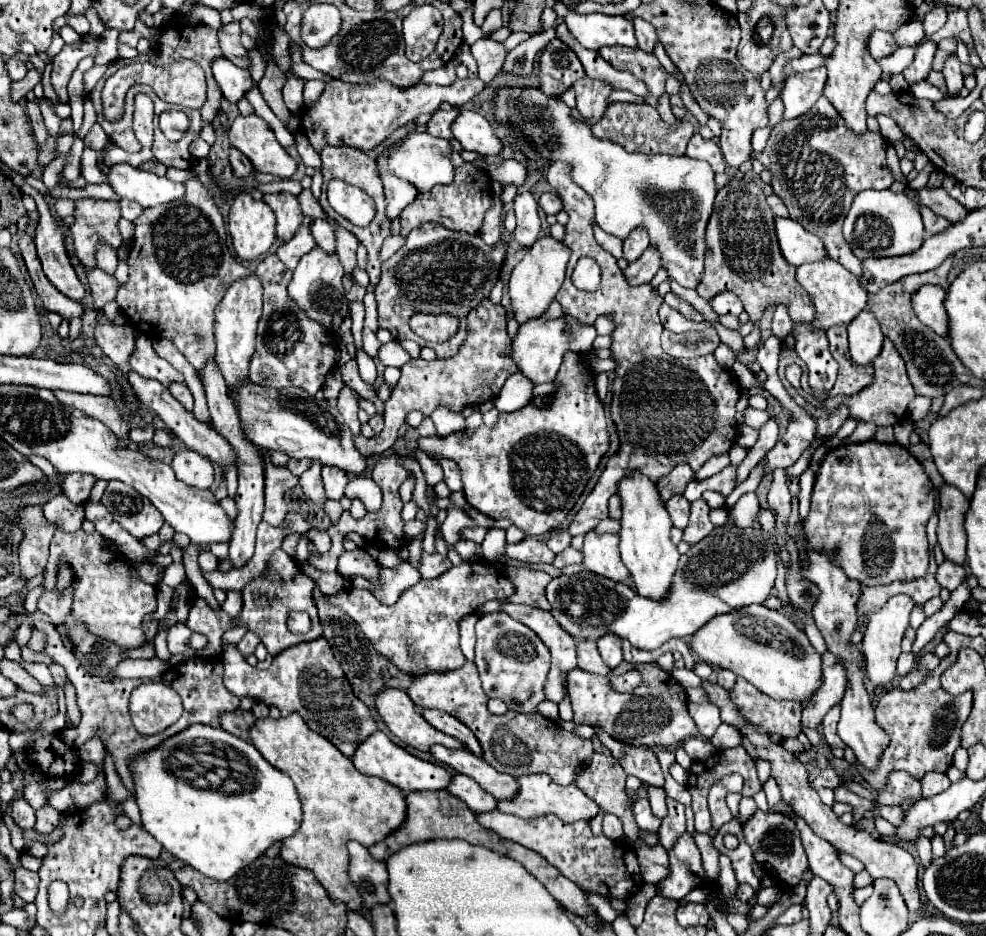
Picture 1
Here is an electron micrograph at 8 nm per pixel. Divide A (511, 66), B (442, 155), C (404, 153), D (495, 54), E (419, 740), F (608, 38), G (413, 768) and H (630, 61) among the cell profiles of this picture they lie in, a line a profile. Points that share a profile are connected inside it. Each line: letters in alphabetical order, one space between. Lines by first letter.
A
B C
D
E
F
G
H

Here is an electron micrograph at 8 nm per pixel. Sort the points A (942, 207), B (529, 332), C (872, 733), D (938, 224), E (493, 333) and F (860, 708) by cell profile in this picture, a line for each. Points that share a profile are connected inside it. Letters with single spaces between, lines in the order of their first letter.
A
B
C F
D
E

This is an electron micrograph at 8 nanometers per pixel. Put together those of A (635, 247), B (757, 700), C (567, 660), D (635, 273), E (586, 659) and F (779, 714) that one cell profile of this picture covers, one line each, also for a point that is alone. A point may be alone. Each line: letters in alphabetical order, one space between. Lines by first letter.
A
B F
C
D
E

